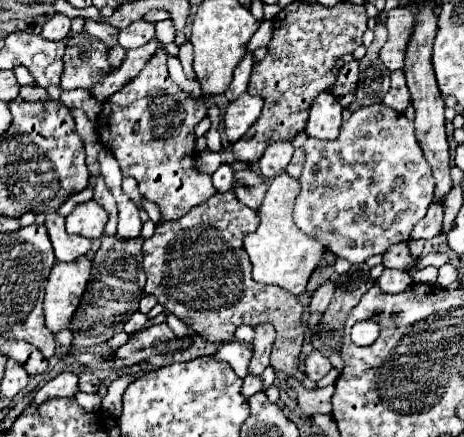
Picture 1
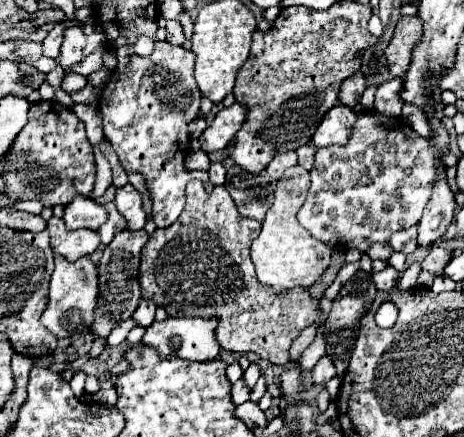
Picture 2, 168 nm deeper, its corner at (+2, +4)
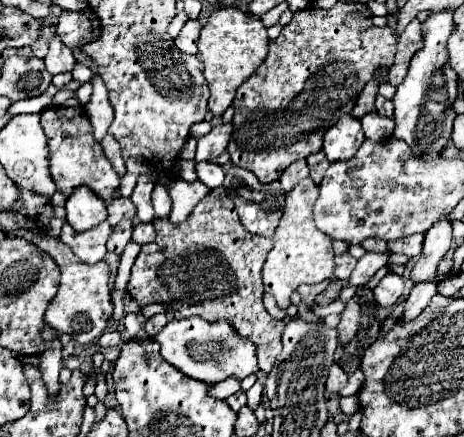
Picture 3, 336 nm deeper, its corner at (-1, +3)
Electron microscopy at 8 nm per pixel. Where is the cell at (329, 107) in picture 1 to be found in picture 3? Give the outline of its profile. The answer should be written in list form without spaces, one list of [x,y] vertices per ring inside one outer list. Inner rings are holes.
[[[344,115],[324,135],[322,151],[326,153],[328,161],[346,161],[356,155],[362,143],[364,143],[364,133],[360,121],[352,115]]]

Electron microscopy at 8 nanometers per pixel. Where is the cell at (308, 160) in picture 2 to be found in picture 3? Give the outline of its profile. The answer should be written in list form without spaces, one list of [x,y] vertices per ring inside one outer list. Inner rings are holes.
[[[312,153],[312,157],[308,157],[308,167],[310,167],[310,177],[316,185],[320,185],[322,177],[324,177],[324,171],[328,169],[328,159],[324,157],[324,153]]]

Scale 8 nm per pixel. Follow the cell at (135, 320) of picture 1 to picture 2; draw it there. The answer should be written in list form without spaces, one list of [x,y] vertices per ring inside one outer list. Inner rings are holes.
[[[129,318],[129,320],[125,320],[125,322],[121,322],[117,328],[113,328],[113,332],[109,334],[109,338],[107,338],[107,344],[109,346],[119,346],[125,338],[127,338],[127,334],[129,334],[129,330],[135,326],[135,322]]]

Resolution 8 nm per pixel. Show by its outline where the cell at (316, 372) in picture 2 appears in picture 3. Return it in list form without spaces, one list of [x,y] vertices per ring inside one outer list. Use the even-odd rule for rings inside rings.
[[[332,365],[328,381],[326,381],[326,391],[328,393],[340,393],[340,389],[346,387],[346,383],[348,383],[348,375],[338,365]]]

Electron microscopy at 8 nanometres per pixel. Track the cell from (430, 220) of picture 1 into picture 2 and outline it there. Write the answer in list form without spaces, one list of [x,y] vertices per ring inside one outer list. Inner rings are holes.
[[[417,226],[409,228],[409,230],[401,230],[401,232],[395,232],[389,240],[395,248],[395,252],[405,252],[405,254],[411,254],[419,244],[417,244]]]

